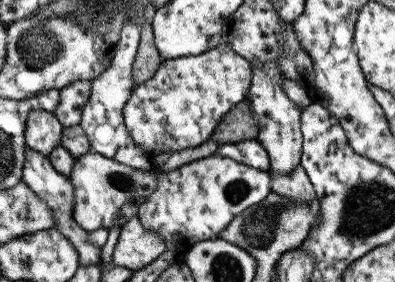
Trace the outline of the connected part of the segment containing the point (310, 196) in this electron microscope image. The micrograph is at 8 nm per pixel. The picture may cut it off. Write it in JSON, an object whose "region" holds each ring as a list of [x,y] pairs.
{"region":[[[301,164],[294,167],[289,175],[274,172],[271,168],[267,172],[271,178],[273,192],[295,199],[297,203],[305,205],[311,206],[313,201],[317,201],[316,191]]]}

